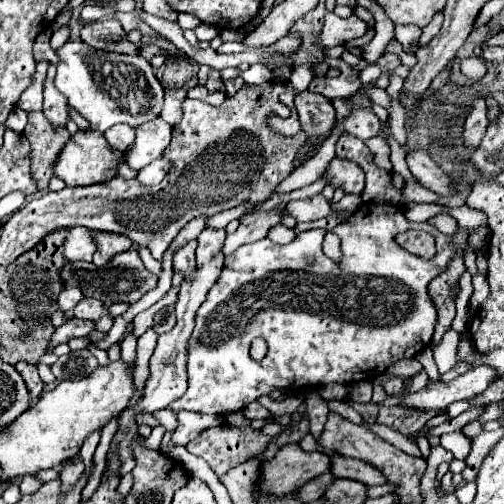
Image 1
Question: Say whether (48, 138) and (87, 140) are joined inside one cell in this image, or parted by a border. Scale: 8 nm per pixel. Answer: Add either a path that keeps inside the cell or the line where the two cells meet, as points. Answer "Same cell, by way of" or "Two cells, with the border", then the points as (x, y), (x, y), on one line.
Two cells, with the border (54, 176), (53, 166), (55, 158), (57, 158), (59, 150), (62, 150), (62, 147), (67, 143), (67, 138), (69, 138), (71, 134)

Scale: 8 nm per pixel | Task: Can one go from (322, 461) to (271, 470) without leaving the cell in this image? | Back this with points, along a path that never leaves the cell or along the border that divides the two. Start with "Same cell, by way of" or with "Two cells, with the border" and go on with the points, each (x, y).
Same cell, by way of (297, 471)

